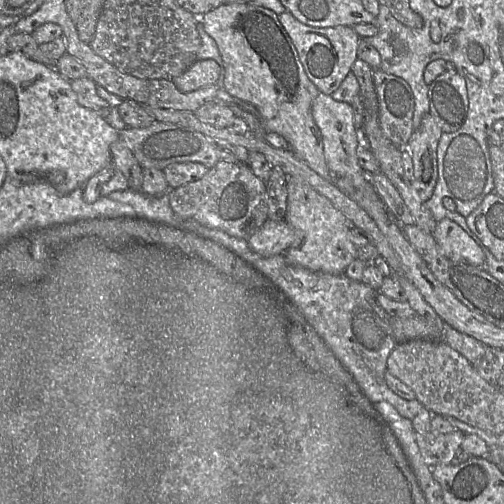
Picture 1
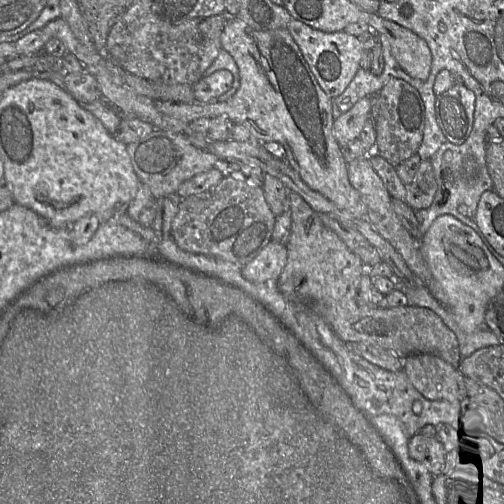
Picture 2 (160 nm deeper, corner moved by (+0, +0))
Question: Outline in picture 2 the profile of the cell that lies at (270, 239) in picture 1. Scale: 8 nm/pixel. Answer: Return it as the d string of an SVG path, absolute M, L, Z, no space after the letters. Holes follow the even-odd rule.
M272 239L253 260L242 267L242 276L254 283L278 281L287 255L286 245Z

